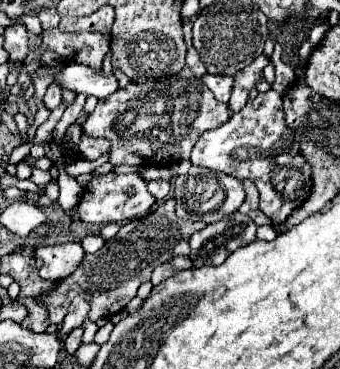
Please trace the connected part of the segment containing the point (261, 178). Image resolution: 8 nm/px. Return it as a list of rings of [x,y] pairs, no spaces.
[[[273,88],[249,98],[247,104],[221,128],[203,132],[191,150],[191,164],[225,172],[240,181],[245,178],[253,180],[261,198],[259,210],[275,224],[283,222],[297,206],[301,206],[311,190],[311,166],[299,154],[293,130],[285,126],[283,98]]]

